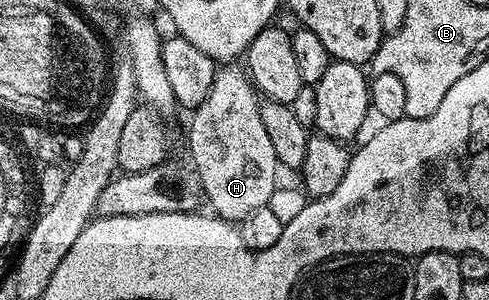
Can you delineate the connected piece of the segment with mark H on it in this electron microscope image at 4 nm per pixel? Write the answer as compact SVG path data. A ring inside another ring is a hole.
M227 63L216 68L209 95L190 114L191 126L187 129L190 164L201 175L205 201L215 208L214 216L232 223L243 221L253 211L265 207L280 180L281 166L262 122L260 104L261 94L246 68Z

